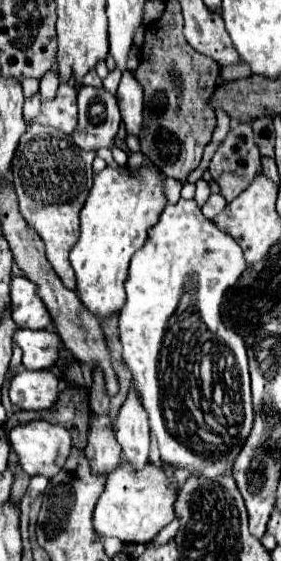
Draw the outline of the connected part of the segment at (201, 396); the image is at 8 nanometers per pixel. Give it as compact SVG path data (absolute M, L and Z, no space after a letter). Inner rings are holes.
M179 199L175 205L165 205L163 213L159 215L159 221L149 229L147 241L145 245L133 255L131 259L131 269L129 269L129 279L125 283L125 291L127 291L127 301L121 309L119 315L119 341L123 345L123 361L125 365L131 369L133 373L133 389L139 393L141 403L149 415L149 427L157 437L159 443L159 451L161 451L161 461L167 465L173 465L175 469L185 469L189 467L191 473L195 475L209 475L209 479L215 479L217 475L225 475L231 471L235 457L241 451L241 443L245 443L247 435L249 435L249 427L253 425L253 405L251 405L251 387L249 387L249 369L247 369L247 349L245 349L245 341L241 335L237 335L235 331L227 329L221 321L221 301L223 295L229 287L233 287L237 283L237 279L241 277L241 273L245 271L247 261L243 257L241 247L237 245L237 241L229 235L219 231L217 227L213 227L213 223L209 219L203 217L201 209L197 207L195 201L185 201ZM217 375L217 383L221 385L223 391L223 399L225 399L225 413L223 407L215 403L213 399L213 389L215 389L215 377Z

